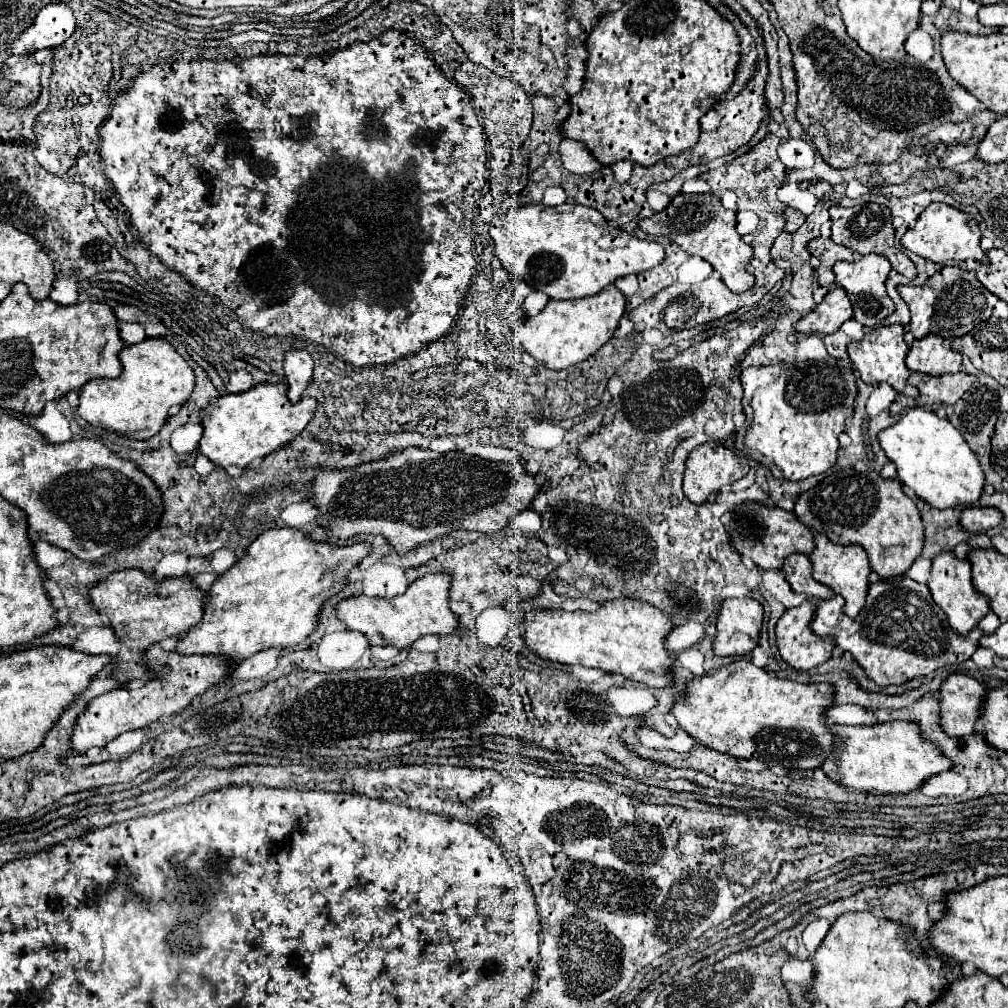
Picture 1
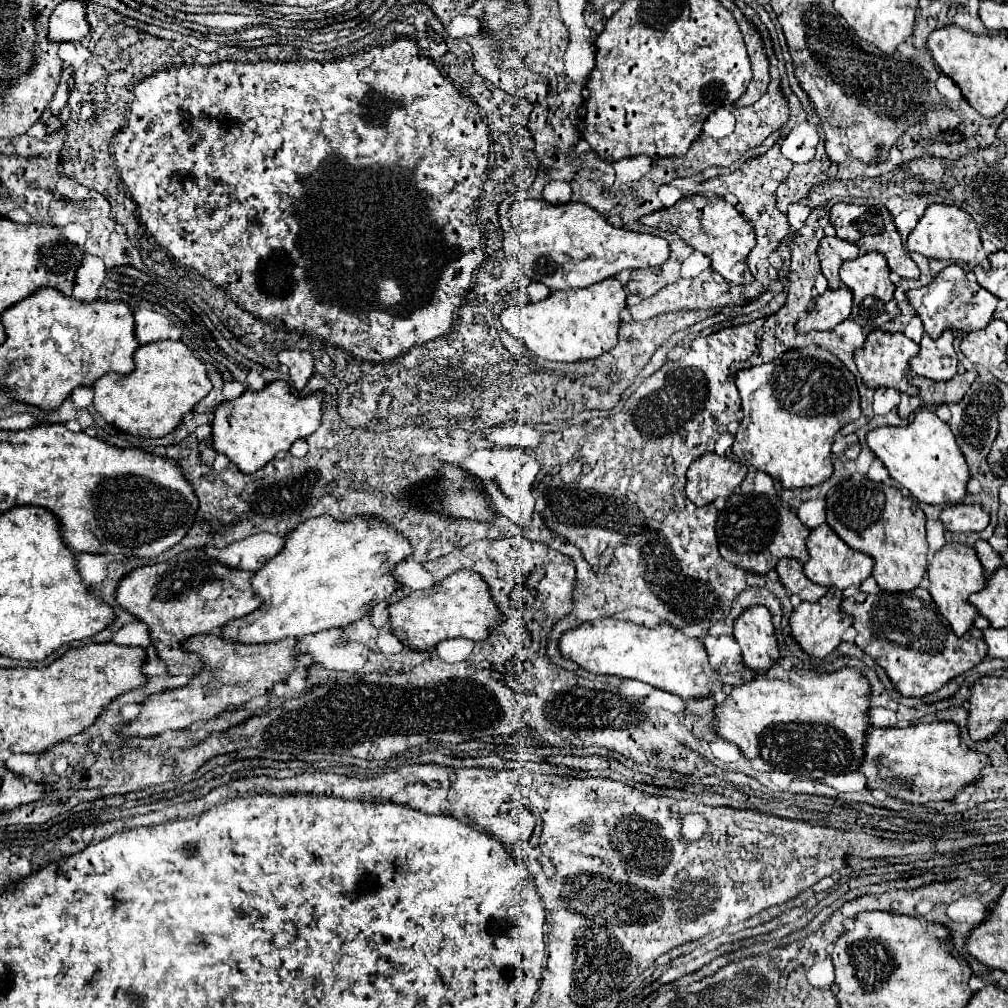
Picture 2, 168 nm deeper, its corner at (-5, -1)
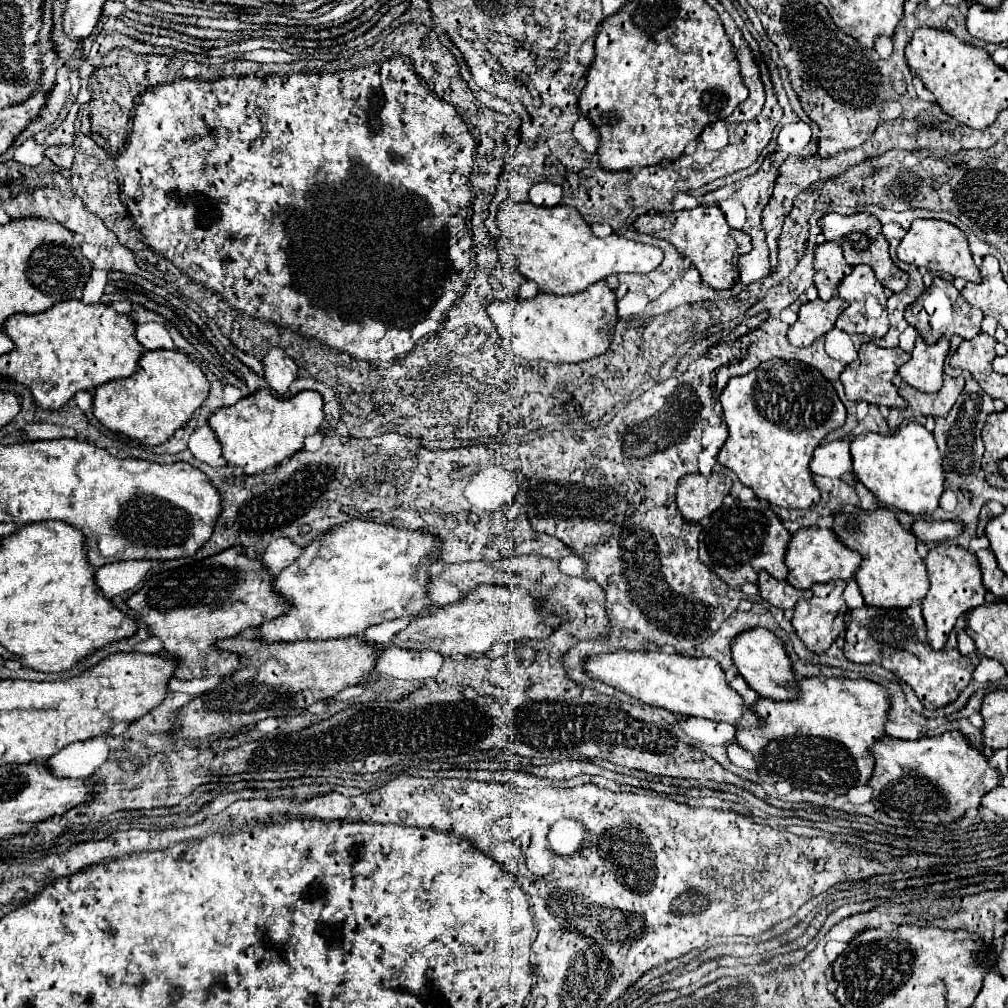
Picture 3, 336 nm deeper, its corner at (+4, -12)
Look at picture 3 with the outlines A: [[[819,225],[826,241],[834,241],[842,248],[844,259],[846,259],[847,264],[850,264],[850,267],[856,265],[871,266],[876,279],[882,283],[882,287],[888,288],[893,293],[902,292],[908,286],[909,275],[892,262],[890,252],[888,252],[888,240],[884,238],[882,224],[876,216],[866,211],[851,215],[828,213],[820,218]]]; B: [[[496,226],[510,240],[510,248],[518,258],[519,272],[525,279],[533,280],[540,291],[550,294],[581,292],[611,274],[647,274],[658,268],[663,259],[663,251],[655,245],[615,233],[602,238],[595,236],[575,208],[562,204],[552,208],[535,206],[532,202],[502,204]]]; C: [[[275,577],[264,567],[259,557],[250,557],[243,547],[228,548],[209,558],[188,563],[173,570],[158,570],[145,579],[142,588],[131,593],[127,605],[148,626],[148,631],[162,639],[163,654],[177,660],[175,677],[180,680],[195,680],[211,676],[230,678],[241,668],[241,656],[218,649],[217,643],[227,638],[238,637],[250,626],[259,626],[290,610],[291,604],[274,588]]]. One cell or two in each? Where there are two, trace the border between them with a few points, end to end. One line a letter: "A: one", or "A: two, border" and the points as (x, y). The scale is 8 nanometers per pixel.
A: one
B: one
C: one

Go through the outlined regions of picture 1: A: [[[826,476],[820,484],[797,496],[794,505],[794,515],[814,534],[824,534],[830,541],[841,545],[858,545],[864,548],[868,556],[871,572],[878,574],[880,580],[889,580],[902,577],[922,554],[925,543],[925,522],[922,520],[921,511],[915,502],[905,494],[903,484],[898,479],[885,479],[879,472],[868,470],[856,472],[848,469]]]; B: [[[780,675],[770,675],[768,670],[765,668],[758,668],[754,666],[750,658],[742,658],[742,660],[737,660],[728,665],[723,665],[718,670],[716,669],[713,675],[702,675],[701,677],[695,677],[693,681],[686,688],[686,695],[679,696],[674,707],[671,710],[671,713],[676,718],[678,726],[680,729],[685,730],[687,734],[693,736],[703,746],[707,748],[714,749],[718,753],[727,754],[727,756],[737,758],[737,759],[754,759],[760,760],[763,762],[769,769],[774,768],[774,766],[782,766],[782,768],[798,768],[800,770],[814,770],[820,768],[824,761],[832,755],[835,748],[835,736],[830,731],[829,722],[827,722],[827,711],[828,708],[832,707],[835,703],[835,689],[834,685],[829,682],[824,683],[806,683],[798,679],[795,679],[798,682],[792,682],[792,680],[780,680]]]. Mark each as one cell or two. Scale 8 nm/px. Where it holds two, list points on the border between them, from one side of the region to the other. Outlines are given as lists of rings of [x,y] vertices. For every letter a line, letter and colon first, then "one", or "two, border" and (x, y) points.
A: one
B: one

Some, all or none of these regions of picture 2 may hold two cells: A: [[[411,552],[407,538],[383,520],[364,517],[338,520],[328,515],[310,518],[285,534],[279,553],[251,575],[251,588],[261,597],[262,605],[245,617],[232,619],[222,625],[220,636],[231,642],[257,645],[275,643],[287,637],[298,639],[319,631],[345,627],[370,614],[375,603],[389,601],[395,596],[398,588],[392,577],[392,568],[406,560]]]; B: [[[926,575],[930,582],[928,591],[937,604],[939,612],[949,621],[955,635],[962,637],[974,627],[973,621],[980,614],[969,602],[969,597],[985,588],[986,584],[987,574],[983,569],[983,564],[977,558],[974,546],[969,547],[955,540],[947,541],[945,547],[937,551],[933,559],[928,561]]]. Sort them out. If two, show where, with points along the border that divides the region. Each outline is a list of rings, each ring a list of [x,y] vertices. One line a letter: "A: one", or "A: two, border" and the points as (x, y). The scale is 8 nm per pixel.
A: one
B: one

